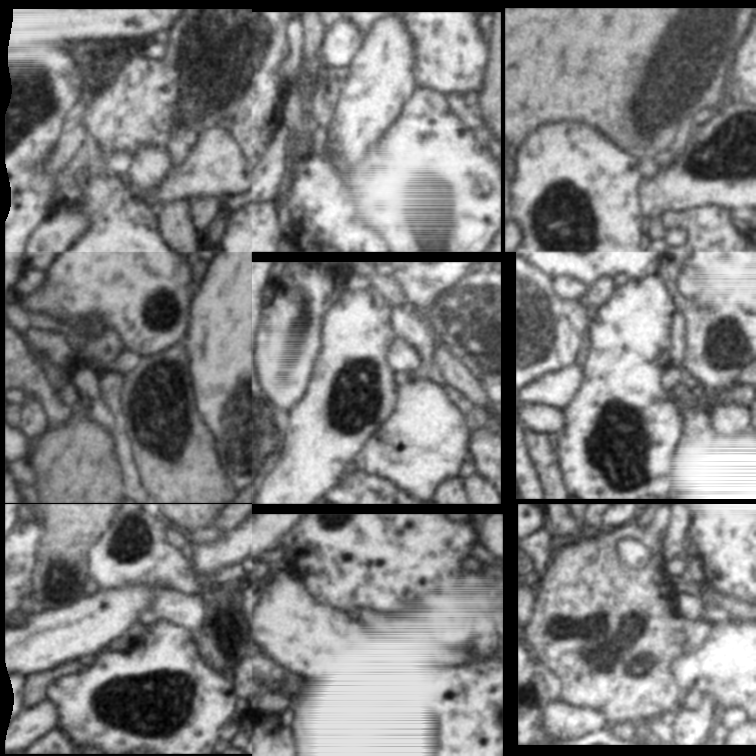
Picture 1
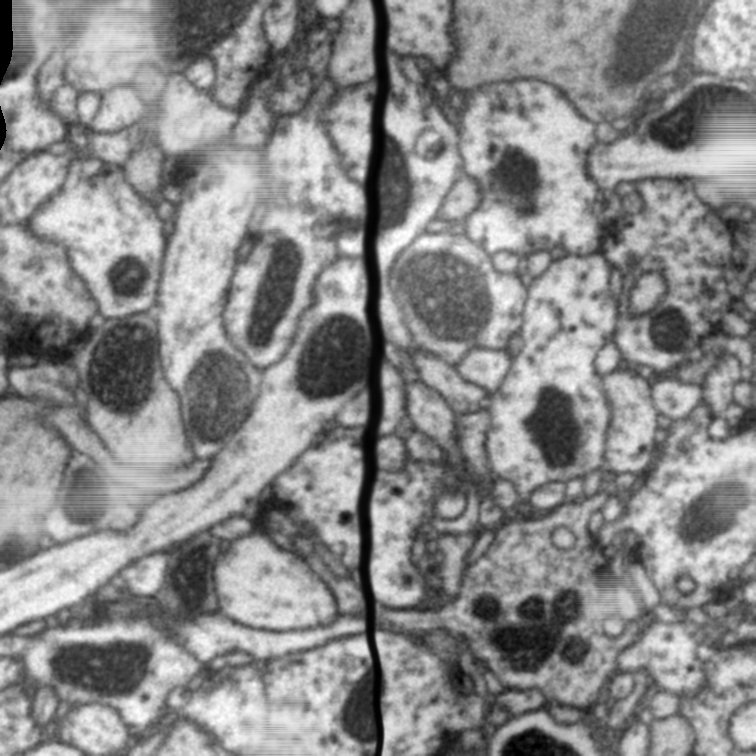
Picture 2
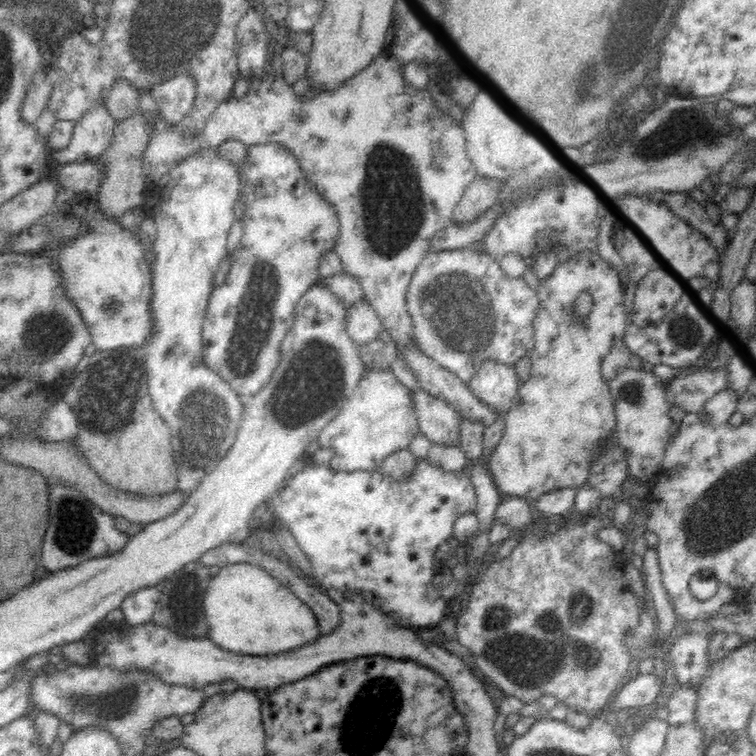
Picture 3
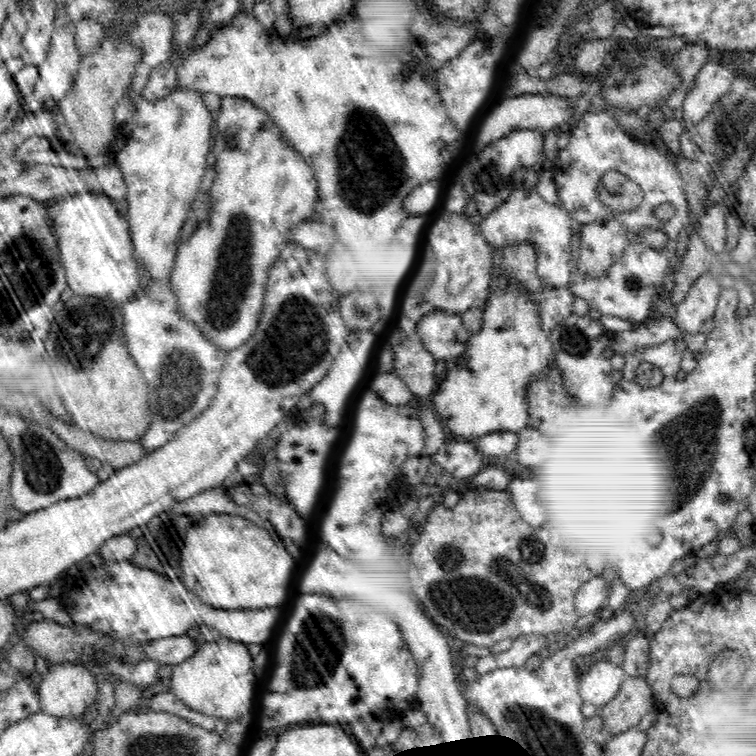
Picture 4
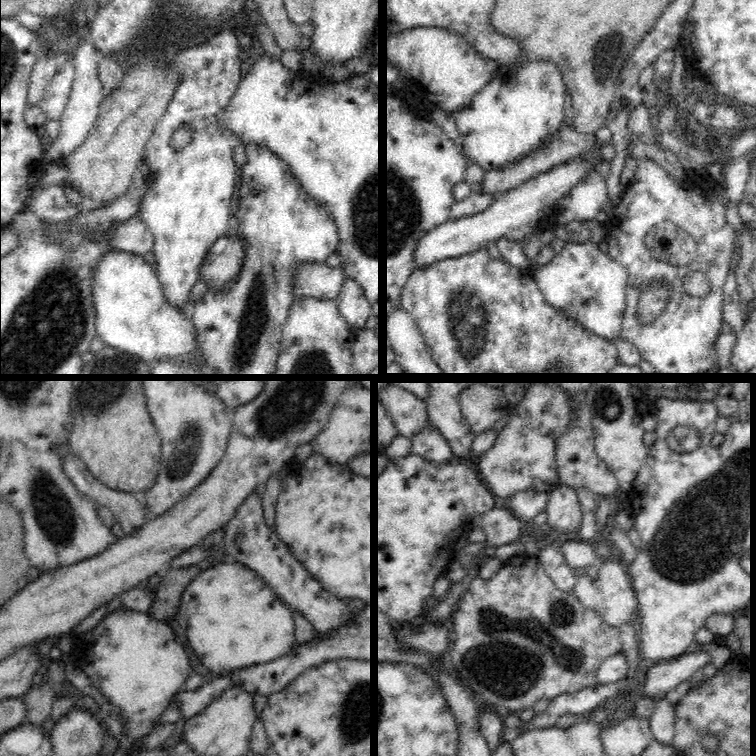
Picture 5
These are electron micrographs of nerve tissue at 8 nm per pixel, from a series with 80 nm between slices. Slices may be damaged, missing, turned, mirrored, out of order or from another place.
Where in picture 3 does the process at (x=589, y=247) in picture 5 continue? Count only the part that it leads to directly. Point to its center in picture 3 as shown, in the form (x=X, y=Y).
(x=561, y=421)

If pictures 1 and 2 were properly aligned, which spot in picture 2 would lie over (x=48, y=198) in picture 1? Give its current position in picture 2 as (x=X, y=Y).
(x=15, y=149)

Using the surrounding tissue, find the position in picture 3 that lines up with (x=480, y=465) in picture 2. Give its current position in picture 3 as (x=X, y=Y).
(x=495, y=479)

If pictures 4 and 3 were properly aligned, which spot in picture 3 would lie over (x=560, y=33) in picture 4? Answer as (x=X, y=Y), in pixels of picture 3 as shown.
(x=601, y=109)

